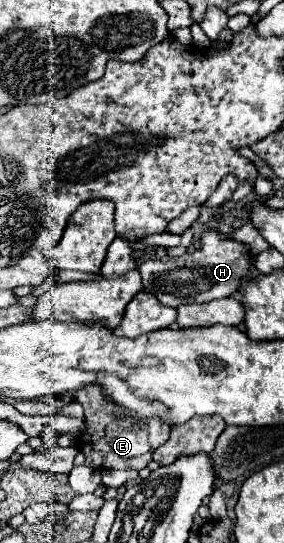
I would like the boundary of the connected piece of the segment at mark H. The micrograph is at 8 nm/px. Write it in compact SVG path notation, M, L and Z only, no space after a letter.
M206 229L200 235L200 249L192 253L184 253L180 257L164 257L164 259L146 259L138 267L142 275L144 289L154 293L164 305L180 307L186 303L204 303L212 299L222 299L238 293L244 281L256 279L254 255L248 245L232 239L230 235L222 235L218 229Z

